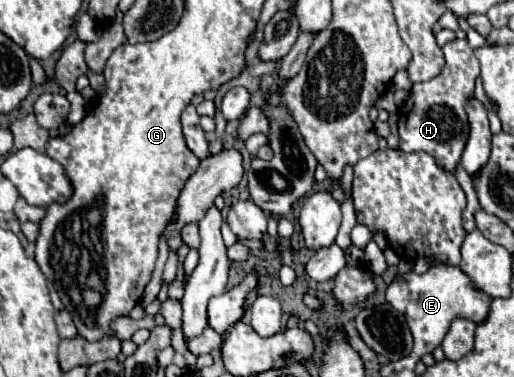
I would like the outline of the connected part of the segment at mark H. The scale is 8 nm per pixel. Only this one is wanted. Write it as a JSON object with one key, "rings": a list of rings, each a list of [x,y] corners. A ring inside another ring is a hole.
{"rings":[[[455,39],[442,47],[445,69],[425,83],[415,83],[403,107],[399,107],[399,149],[405,153],[425,151],[435,157],[437,165],[455,173],[469,135],[469,119],[465,113],[467,99],[473,97],[475,79],[479,77],[479,61],[467,39]]]}

